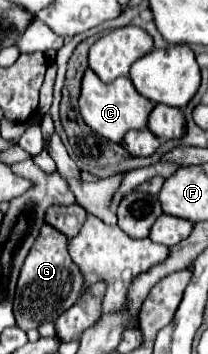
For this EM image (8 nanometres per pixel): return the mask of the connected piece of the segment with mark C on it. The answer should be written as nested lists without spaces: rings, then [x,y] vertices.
[[[91,69],[85,71],[83,85],[81,85],[81,97],[79,97],[79,111],[85,119],[85,123],[95,133],[103,135],[105,139],[111,139],[113,143],[119,143],[127,131],[145,129],[153,107],[155,107],[155,103],[145,99],[143,95],[139,95],[129,77],[119,77],[113,83],[105,85]]]

